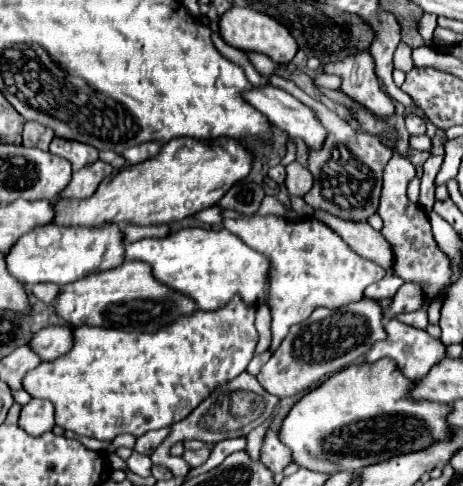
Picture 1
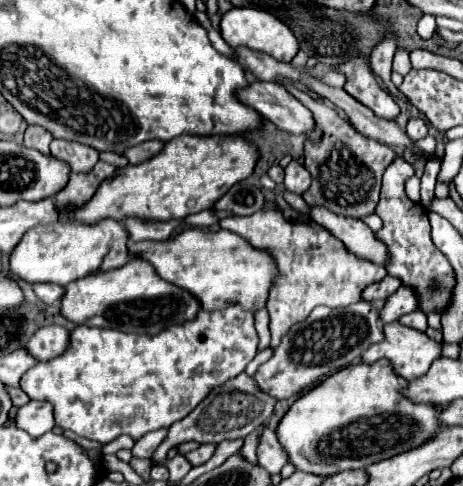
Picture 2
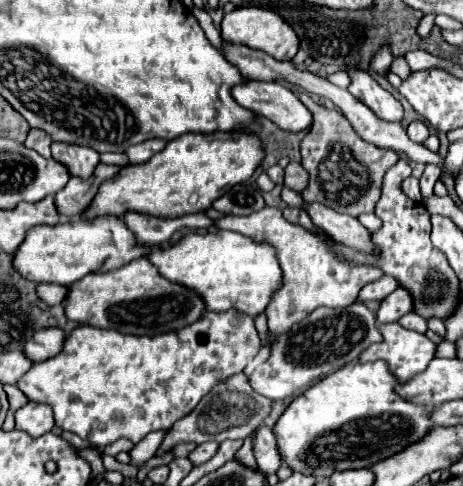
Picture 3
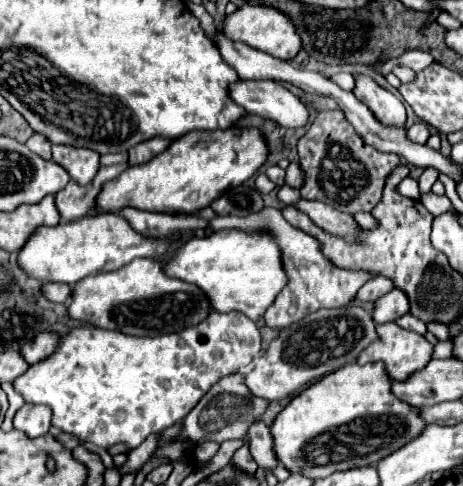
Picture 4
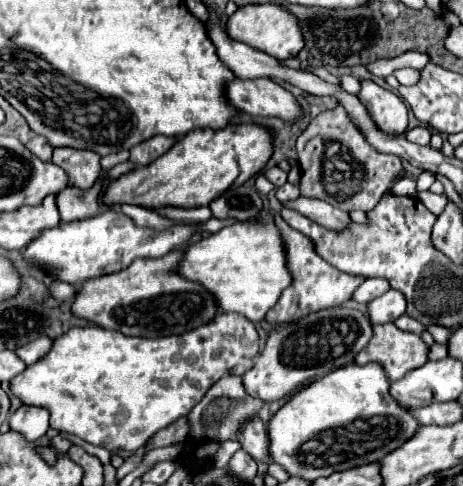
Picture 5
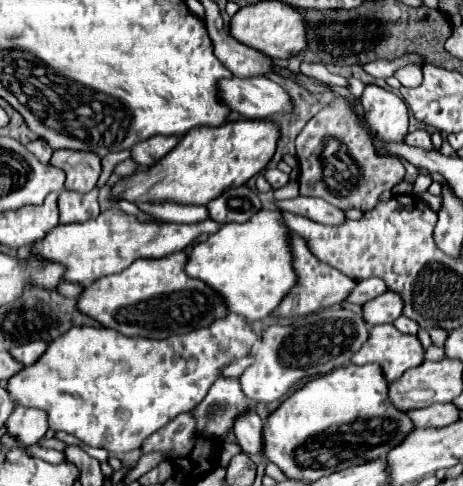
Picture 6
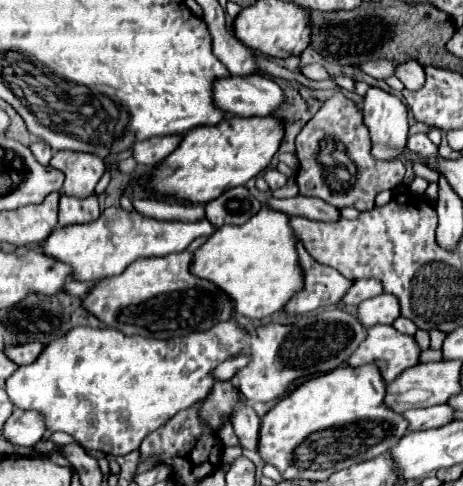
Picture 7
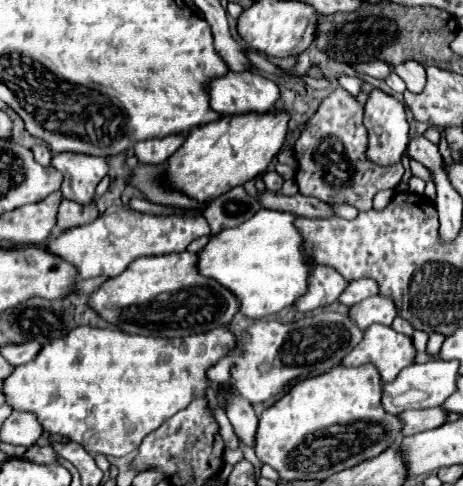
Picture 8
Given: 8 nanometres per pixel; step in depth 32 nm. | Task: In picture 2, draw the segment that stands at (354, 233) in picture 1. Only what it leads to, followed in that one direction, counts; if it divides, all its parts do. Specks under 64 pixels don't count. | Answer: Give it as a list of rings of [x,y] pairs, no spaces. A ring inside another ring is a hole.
[[[312,208],[310,218],[334,232],[334,236],[338,236],[356,256],[372,260],[380,266],[388,262],[386,244],[382,244],[382,240],[376,238],[376,232],[370,230],[362,220],[344,220],[344,216],[336,216],[326,208]]]

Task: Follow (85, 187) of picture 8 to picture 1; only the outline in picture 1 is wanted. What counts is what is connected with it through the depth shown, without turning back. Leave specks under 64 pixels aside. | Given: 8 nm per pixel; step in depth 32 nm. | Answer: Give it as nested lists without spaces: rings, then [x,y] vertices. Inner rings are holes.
[[[56,136],[50,144],[50,152],[56,154],[56,156],[62,156],[66,160],[72,162],[72,168],[78,170],[78,168],[84,168],[86,164],[98,160],[98,150],[88,146],[88,144],[82,144],[82,142],[76,142],[76,140],[68,140],[68,138],[60,138]]]

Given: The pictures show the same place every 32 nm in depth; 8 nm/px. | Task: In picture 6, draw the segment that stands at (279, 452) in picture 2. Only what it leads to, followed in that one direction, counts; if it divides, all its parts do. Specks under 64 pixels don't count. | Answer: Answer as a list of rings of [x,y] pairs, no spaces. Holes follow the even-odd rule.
[[[248,412],[236,420],[234,434],[238,434],[238,444],[246,454],[264,454],[264,422],[256,412]]]

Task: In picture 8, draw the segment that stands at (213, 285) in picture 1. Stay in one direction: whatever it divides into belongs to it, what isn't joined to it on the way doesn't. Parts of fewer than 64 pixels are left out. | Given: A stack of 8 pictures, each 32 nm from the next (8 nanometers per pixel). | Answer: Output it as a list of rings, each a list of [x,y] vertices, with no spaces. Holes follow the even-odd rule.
[[[262,208],[248,222],[238,228],[224,228],[210,238],[198,252],[196,270],[202,276],[214,278],[230,290],[238,302],[240,312],[252,320],[260,320],[288,308],[298,296],[306,292],[308,266],[302,258],[302,236],[294,228],[294,216]]]

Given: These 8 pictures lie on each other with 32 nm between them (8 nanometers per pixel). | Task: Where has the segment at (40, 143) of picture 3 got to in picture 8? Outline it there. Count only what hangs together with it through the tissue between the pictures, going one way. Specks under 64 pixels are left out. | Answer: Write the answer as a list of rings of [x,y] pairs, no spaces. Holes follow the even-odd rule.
[[[36,144],[36,146],[32,146],[32,152],[34,152],[34,158],[36,158],[38,164],[42,164],[42,166],[48,166],[48,164],[50,164],[52,152],[50,152],[44,144]]]

